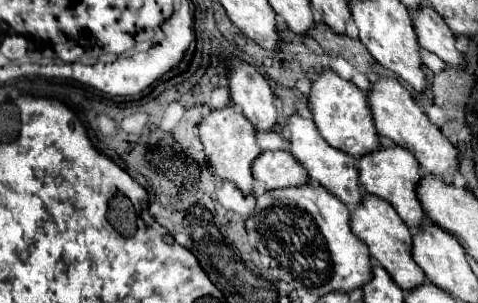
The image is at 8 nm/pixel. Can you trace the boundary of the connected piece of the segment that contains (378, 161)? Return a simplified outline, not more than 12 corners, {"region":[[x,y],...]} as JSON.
{"region":[[383,146],[361,157],[363,189],[389,201],[409,229],[423,225],[413,153]]}

